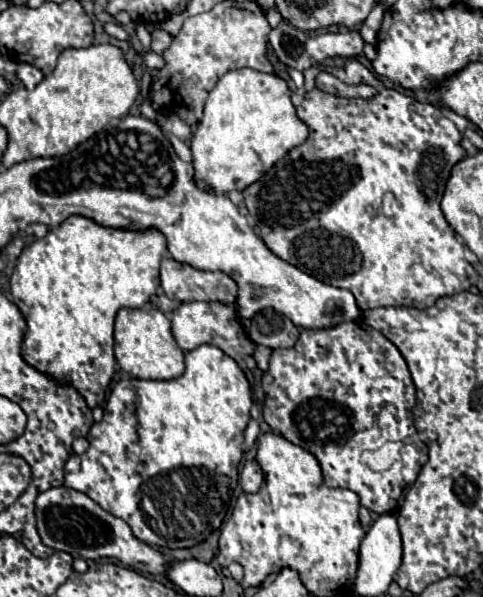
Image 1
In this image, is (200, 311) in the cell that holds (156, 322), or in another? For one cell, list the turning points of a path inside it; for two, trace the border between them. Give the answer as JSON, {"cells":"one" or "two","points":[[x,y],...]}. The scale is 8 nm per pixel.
{"cells":"two","points":[[169,316],[171,319],[172,334],[174,335],[174,338],[176,339],[178,346],[183,351],[185,351]]}

